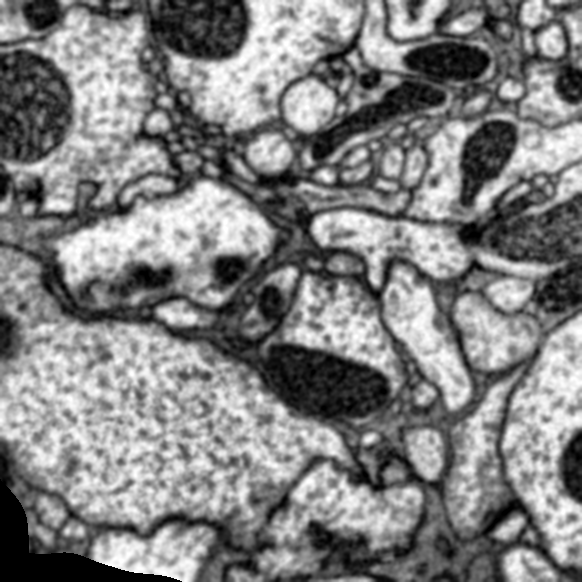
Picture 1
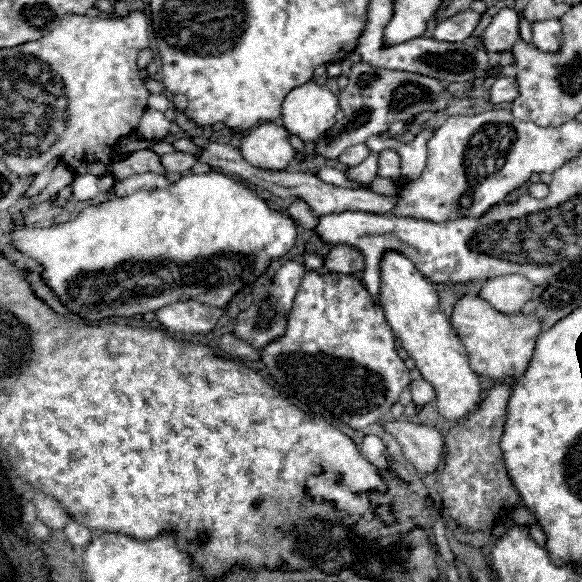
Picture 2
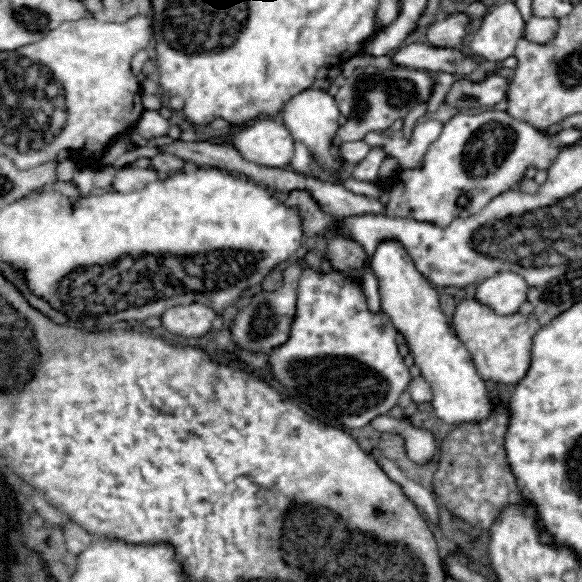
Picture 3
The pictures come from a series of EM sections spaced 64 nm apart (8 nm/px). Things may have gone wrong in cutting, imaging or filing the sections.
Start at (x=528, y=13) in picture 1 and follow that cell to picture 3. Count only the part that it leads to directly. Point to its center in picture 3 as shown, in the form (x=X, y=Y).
(x=547, y=5)

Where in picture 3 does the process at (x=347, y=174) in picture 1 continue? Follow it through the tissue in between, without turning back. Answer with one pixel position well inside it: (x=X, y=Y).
(x=367, y=171)

